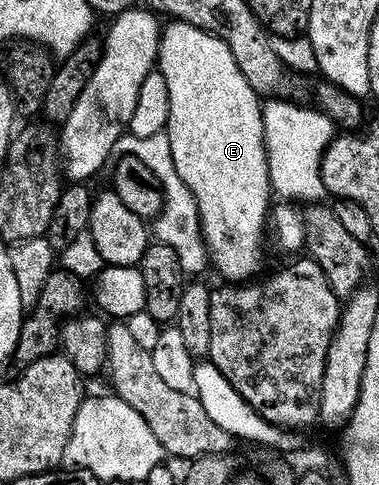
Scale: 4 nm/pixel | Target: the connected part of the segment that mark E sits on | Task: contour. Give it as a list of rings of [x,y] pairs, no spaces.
[[[171,22],[168,28],[166,25],[162,29],[157,68],[165,74],[169,85],[169,122],[165,137],[171,147],[171,164],[175,167],[174,175],[185,182],[197,202],[210,267],[216,268],[224,281],[250,281],[262,273],[259,271],[263,268],[263,227],[268,227],[273,201],[267,173],[267,145],[263,143],[261,97],[245,82],[245,74],[241,74],[237,62],[233,62],[226,42],[192,24]]]

